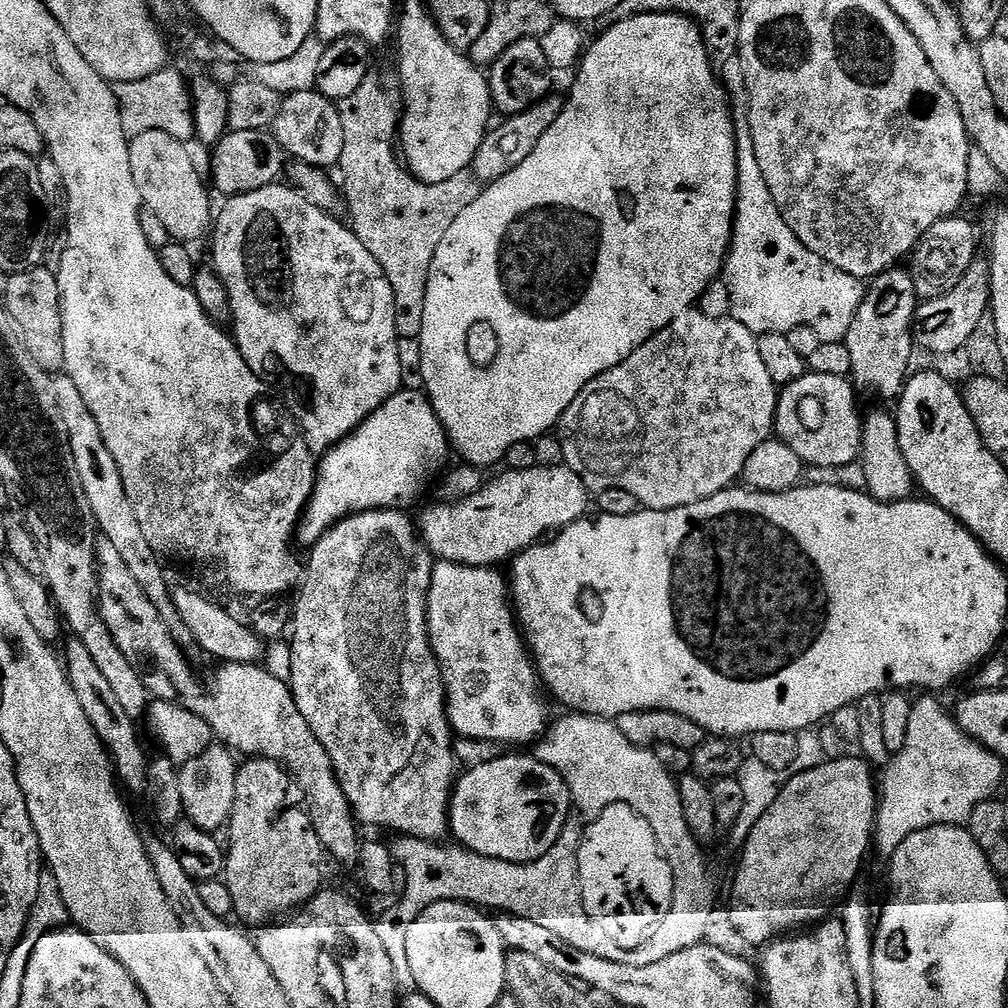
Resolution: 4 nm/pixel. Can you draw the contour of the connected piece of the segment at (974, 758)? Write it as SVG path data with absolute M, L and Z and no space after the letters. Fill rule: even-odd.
M916 700L912 706L912 713L910 714L910 730L906 730L906 742L901 752L895 753L889 759L886 767L883 769L884 780L882 776L882 783L878 788L878 807L876 810L876 826L874 829L874 848L875 851L880 851L884 858L891 858L898 850L898 846L902 846L902 842L906 838L910 838L910 834L914 834L918 830L926 830L933 828L939 824L955 824L957 826L967 825L970 814L974 814L974 806L978 806L982 802L993 799L997 795L996 792L1000 788L1000 783L1004 780L1004 768L1006 768L1005 761L1000 757L995 756L992 752L988 752L985 748L975 740L974 737L963 732L960 725L956 723L955 715L950 714L939 704L936 700Z

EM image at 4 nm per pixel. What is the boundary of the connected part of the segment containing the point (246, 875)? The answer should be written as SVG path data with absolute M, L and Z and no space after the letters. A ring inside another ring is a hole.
M248 758L239 765L234 786L234 810L226 825L227 832L222 879L230 886L235 915L241 916L246 923L264 926L277 918L287 917L303 908L321 891L320 863L326 860L326 853L321 848L318 834L308 817L308 809L302 803L299 784L280 764L273 760Z

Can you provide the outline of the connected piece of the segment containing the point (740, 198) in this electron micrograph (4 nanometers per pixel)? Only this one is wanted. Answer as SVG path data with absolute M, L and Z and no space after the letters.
M739 55L732 56L730 62L722 65L722 83L727 91L732 121L736 127L736 161L738 162L738 178L736 179L736 221L732 223L732 244L728 248L728 259L724 262L722 279L730 290L732 303L731 319L742 322L754 333L783 332L787 334L794 326L810 326L814 334L818 334L821 343L838 343L843 341L850 330L850 322L854 322L854 314L858 314L858 306L862 306L866 291L865 281L857 276L846 274L830 262L818 258L811 252L786 226L786 218L778 210L778 202L770 195L770 186L766 186L766 178L762 178L762 170L758 166L758 158L754 154L754 138L750 134L748 121L748 91L746 90L746 74Z

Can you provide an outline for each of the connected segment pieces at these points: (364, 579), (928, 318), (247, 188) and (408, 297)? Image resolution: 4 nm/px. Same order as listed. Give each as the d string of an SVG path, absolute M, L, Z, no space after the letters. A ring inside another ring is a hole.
M375 508L369 512L355 512L345 520L339 520L321 540L311 545L312 557L308 564L306 560L306 571L298 588L300 598L294 602L294 627L290 632L293 654L290 687L294 702L298 702L298 710L302 710L302 718L310 722L310 730L314 730L326 754L330 754L330 762L342 786L342 794L346 794L357 821L361 825L381 824L384 828L393 828L396 834L404 838L440 842L450 832L448 802L452 799L452 790L458 779L458 763L453 752L454 733L448 723L448 700L444 697L442 670L436 661L432 643L428 640L428 591L432 581L434 557L420 539L413 517L411 520L404 512L407 511L400 508Z
M977 256L958 284L941 299L923 301L916 310L913 323L915 343L936 354L952 354L967 345L981 322L987 317L992 301L992 265L984 256Z
M231 130L224 133L224 137L218 141L218 143L211 149L212 152L212 180L211 183L214 185L216 183L216 188L221 192L221 197L231 198L234 196L241 196L242 194L246 194L247 192L253 192L254 190L262 190L266 186L270 186L271 184L277 183L281 179L280 171L284 168L284 160L286 161L286 153L284 147L281 146L275 138L273 138L271 131L265 130L238 130L237 132L233 132Z
M370 74L366 78L366 82L362 82L362 86L358 86L358 90L354 90L354 94L350 94L350 98L339 101L338 107L342 118L342 138L344 141L342 142L342 158L338 165L338 173L340 172L341 178L344 179L342 195L346 201L347 215L352 215L352 220L350 219L351 227L354 229L356 237L362 242L362 246L366 246L366 250L370 250L370 254L374 254L374 258L378 258L378 266L382 266L386 278L390 278L390 290L394 290L394 302L396 303L396 335L401 340L419 340L422 334L422 310L426 306L426 282L430 278L430 266L434 262L434 254L438 251L438 245L442 243L442 238L446 238L446 230L450 230L454 218L458 218L458 214L462 214L462 210L466 210L466 206L470 206L470 202L474 202L474 198L478 198L478 194L482 190L482 184L472 175L471 171L459 172L454 174L454 178L446 178L446 182L438 182L437 184L427 184L417 180L408 171L394 147L398 140L398 129L404 110L402 85L395 75L376 75Z

